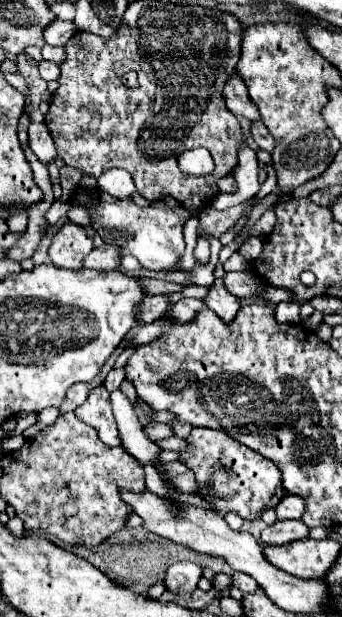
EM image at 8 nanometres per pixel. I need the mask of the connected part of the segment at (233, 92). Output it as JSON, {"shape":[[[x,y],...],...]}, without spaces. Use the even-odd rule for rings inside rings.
{"shape":[[[233,74],[233,78],[227,82],[227,88],[225,88],[225,102],[227,102],[227,108],[235,114],[235,116],[243,116],[251,122],[255,120],[261,120],[259,116],[259,110],[255,104],[251,104],[251,98],[247,94],[247,86],[243,84],[243,80],[239,78],[239,74]]]}

